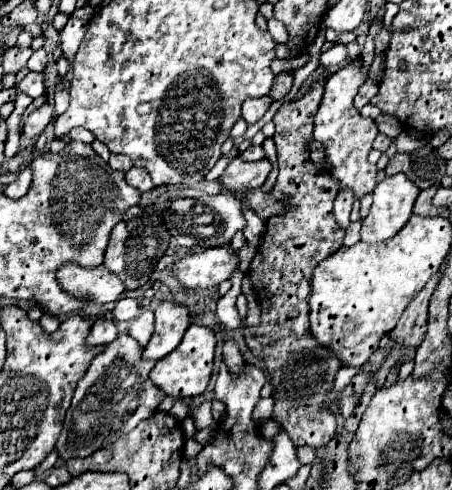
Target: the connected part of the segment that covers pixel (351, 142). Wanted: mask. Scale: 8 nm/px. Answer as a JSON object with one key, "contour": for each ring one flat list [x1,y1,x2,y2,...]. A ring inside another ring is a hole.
{"contour":[[361,60,343,64,335,74,331,74,329,80,325,82,323,98,315,114,315,126,313,126,313,138,319,140,325,148,325,162,315,166,335,176,339,180,339,190,351,190,355,198,361,198,363,194,373,192,377,184,375,182,377,168,367,162,367,154,371,150,373,138,377,136,377,126,373,118,363,118,353,108,353,98,363,82,365,82,365,76,361,74]]}

